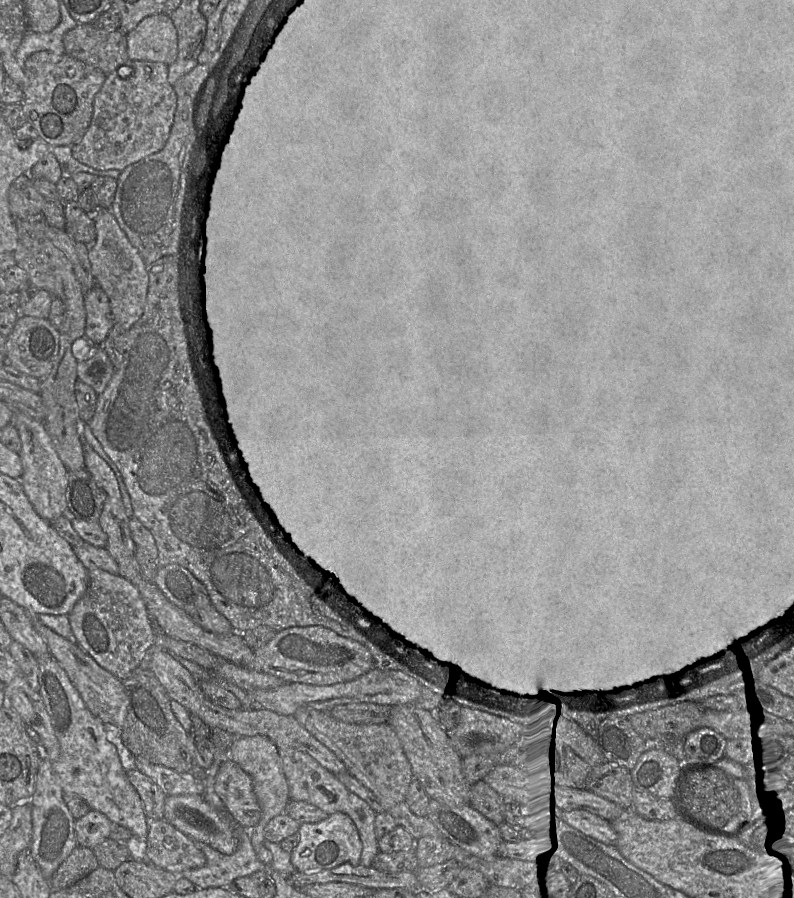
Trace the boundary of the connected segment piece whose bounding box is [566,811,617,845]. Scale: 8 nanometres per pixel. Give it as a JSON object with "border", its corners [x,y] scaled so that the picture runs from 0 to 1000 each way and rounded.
{"border":[[[724,903],[713,909],[713,913],[720,913],[720,921],[753,938],[775,941],[777,937],[777,929],[770,916],[752,908],[739,903]]]}

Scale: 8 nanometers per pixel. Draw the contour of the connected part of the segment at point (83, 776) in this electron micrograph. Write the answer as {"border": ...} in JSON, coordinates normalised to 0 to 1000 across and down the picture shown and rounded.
{"border":[[[64,729],[60,733],[48,735],[49,748],[45,756],[45,767],[54,778],[74,826],[76,839],[73,844],[65,847],[65,853],[81,884],[99,886],[108,892],[115,902],[130,905],[144,919],[161,922],[171,935],[184,937],[188,922],[186,911],[175,884],[159,863],[159,857],[166,855],[162,854],[162,845],[159,845],[162,842],[155,841],[146,824],[140,822],[141,813],[137,814],[136,810],[112,792],[76,739]]]}

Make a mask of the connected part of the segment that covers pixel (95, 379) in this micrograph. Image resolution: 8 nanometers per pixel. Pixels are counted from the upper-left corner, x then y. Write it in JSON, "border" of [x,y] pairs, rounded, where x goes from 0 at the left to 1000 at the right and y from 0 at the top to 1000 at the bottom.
{"border":[[[128,386],[122,388],[118,396],[97,404],[98,422],[115,430],[122,439],[132,434],[142,415],[144,408]]]}

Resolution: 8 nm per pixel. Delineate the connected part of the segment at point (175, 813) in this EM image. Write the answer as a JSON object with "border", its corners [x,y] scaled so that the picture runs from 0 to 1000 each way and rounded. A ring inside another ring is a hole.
{"border":[[[253,885],[210,886],[207,899],[207,913],[239,932],[244,938],[258,939],[276,949],[291,952],[301,942],[301,920],[286,903],[267,899]]]}

